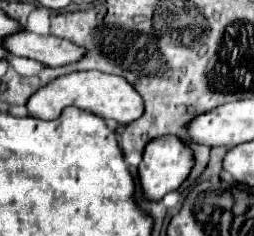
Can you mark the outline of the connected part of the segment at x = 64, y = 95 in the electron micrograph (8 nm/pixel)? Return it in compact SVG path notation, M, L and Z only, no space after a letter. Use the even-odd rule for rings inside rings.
M73 71L73 73L61 75L51 83L43 85L41 89L37 89L27 101L29 115L37 119L57 119L61 111L69 105L85 109L99 117L111 117L117 123L131 123L143 115L141 95L123 77L101 73L101 71Z

